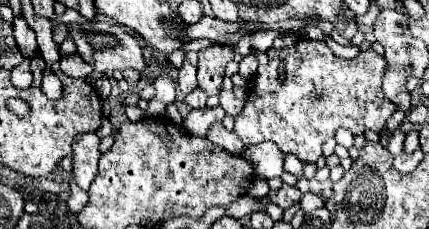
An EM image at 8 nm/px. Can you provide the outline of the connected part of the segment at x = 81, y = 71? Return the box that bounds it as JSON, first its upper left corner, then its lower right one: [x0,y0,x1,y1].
[59,53,93,79]

